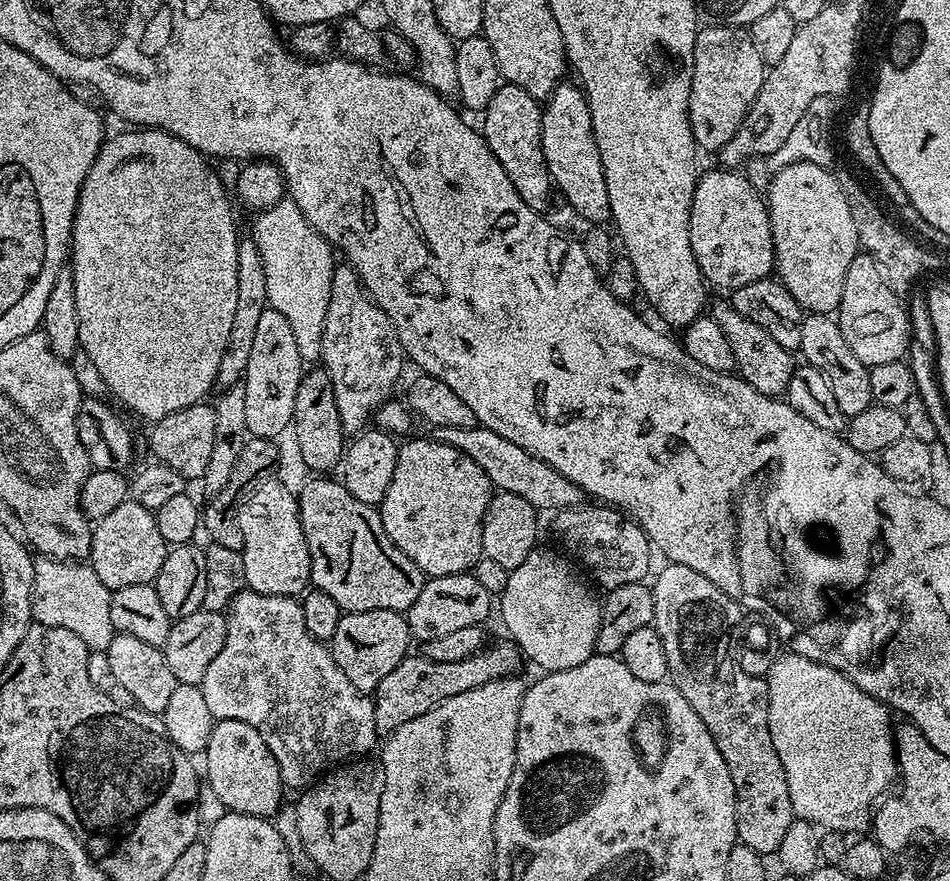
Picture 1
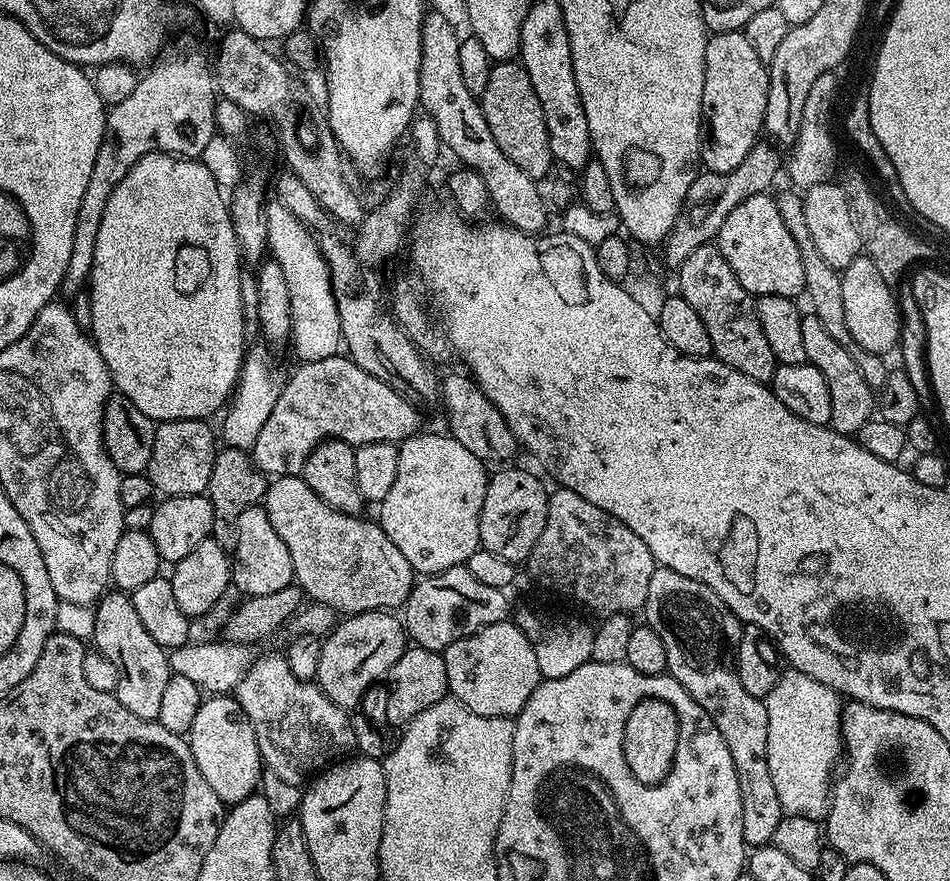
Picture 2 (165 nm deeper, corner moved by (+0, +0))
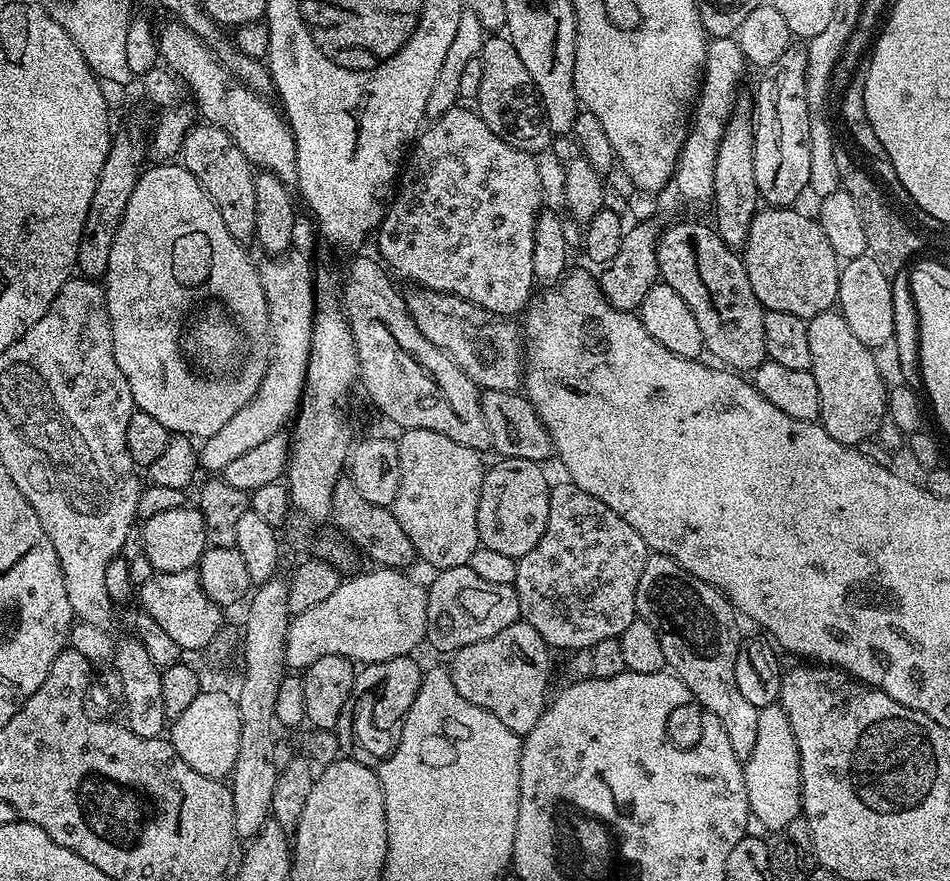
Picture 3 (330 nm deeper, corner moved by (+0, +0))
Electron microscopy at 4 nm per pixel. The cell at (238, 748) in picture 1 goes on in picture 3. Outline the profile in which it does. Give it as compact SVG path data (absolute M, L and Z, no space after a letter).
M200 691L198 698L194 698L194 702L190 702L189 708L182 714L178 714L178 718L171 721L170 724L170 739L174 750L178 750L182 762L186 762L186 766L190 766L190 770L198 770L198 774L206 774L216 780L231 777L234 766L238 762L238 738L242 738L240 707L231 695L228 697L224 692Z

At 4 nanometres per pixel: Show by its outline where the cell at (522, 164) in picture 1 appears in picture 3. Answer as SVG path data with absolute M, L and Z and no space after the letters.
M492 34L487 37L482 46L478 59L482 62L482 90L478 90L474 104L478 109L480 117L502 138L502 142L510 142L523 152L540 154L540 151L554 140L548 119L544 113L544 107L540 101L538 90L530 78L530 70L526 70L526 65L522 63L522 58L518 58L518 50L514 50L512 41L504 34Z

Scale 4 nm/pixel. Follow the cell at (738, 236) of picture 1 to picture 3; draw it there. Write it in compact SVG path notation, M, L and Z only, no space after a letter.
M761 207L750 222L748 241L742 259L750 286L766 310L786 310L810 321L818 314L833 311L840 294L841 261L834 254L819 219L796 212L795 207Z

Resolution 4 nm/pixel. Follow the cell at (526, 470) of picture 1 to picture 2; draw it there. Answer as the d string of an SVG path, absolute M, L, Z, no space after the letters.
M347 355L295 366L292 377L281 383L277 402L250 449L252 461L265 476L301 475L306 458L323 440L341 440L353 446L370 442L396 444L421 431L420 412L411 404L413 401L399 388L362 370Z

